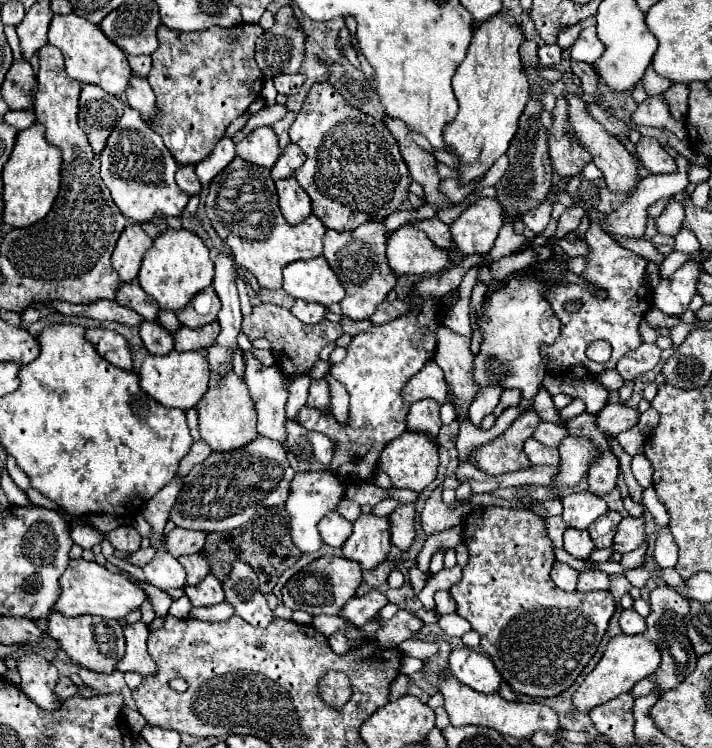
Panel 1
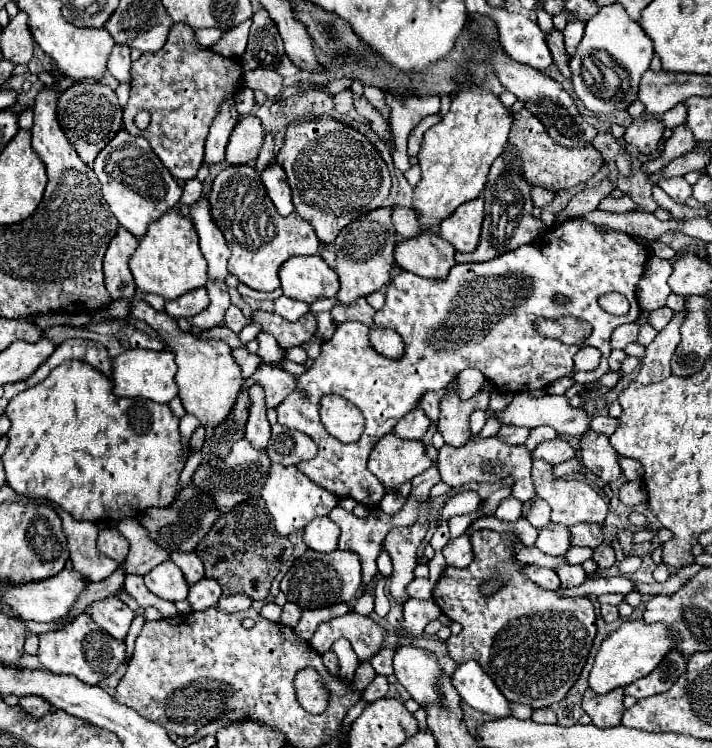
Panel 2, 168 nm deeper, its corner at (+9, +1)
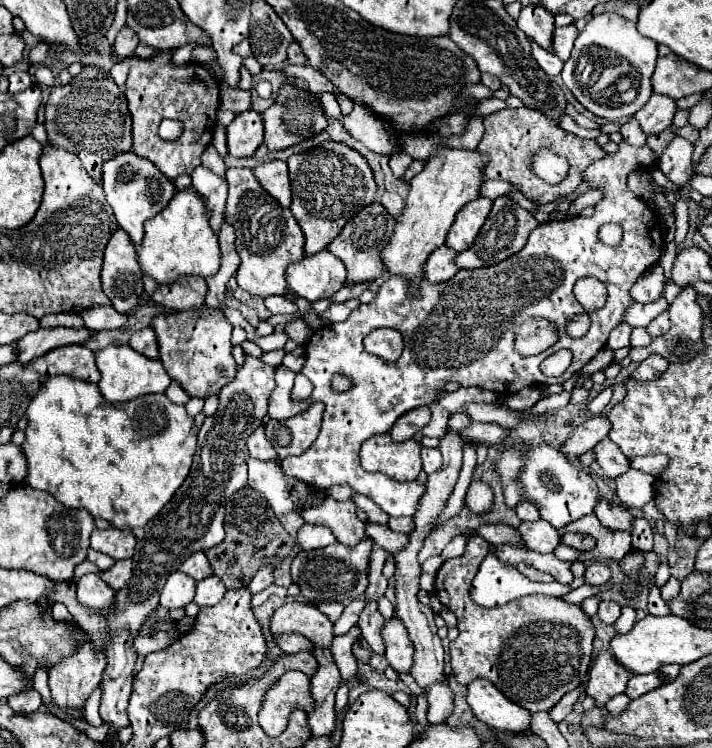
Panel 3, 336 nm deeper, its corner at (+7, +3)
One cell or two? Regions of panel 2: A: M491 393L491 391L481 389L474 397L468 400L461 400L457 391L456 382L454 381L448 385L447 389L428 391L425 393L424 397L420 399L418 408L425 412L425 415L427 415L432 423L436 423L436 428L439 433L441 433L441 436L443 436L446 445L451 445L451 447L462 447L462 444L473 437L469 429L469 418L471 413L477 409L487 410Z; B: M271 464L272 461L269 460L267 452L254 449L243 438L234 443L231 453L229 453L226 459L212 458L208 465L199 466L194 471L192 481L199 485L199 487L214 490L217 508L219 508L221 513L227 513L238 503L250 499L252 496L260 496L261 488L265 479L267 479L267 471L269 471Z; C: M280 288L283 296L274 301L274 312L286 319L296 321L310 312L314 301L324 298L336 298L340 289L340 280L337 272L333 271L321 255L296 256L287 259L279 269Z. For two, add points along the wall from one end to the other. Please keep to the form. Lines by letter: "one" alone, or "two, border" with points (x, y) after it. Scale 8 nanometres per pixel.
A: two, border (447, 389), (439, 400), (439, 413), (436, 422)
B: one
C: two, border (283, 296), (302, 300), (309, 306)

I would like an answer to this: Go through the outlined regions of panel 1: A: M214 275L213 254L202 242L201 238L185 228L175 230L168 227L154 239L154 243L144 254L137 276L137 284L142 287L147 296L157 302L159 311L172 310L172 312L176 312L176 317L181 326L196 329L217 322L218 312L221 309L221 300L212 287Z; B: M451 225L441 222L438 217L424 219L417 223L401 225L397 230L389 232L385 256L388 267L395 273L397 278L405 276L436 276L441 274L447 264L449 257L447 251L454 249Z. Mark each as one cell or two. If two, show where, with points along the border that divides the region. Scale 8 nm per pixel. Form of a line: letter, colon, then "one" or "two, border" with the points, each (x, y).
A: two, border (211, 285), (202, 289), (176, 313)
B: two, border (414, 223), (435, 245), (442, 247), (446, 251)

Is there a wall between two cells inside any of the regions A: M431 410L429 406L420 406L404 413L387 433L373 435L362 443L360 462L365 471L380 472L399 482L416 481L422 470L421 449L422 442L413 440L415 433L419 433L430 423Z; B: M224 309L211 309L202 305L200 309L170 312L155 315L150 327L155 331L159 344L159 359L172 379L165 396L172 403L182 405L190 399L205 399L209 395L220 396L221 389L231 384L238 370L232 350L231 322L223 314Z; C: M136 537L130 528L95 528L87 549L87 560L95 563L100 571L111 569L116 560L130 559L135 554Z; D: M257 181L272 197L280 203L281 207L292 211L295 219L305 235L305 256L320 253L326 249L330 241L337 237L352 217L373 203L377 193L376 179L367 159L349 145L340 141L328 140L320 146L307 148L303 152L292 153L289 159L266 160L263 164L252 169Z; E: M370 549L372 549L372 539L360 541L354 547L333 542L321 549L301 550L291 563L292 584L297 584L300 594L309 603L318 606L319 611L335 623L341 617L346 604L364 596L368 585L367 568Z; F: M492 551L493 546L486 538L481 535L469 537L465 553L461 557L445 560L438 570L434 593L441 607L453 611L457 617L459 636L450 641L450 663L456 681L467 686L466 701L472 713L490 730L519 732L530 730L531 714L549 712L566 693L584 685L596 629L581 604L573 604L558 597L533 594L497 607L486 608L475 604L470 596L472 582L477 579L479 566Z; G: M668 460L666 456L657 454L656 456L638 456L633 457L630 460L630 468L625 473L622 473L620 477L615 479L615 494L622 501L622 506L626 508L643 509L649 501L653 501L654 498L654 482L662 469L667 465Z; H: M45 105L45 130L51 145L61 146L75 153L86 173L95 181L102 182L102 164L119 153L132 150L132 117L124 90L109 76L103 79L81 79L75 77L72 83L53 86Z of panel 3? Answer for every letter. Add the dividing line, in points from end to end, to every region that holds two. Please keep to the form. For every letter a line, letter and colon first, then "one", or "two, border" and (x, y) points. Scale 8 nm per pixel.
A: two, border (388, 432), (396, 441), (412, 439)
B: two, border (172, 381), (174, 380), (190, 398)
C: two, border (90, 548), (92, 547), (116, 559)
D: two, border (286, 161), (291, 192), (289, 208)
E: two, border (318, 606), (322, 602), (330, 601), (340, 602), (344, 606)
F: two, border (466, 685), (477, 677), (486, 678), (509, 699), (532, 713)
G: two, border (629, 468), (650, 473), (655, 478)
H: one

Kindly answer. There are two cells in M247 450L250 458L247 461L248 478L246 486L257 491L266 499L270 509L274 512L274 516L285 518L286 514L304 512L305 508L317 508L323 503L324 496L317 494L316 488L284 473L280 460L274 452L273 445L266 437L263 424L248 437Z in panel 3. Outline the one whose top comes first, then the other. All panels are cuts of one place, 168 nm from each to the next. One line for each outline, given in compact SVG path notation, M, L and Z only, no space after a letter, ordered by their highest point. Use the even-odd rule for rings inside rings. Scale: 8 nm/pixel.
M263 424L248 437L247 450L250 458L259 459L260 461L278 459L273 445L271 445L271 442L266 437L265 426Z
M249 458L247 466L248 478L246 486L260 493L266 499L268 505L270 505L274 516L278 518L285 518L286 514L292 512L304 512L305 508L317 508L324 501L324 496L317 494L316 488L284 473L278 459L260 461L259 459Z

